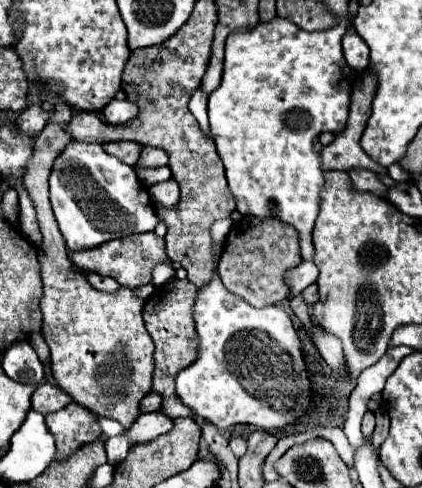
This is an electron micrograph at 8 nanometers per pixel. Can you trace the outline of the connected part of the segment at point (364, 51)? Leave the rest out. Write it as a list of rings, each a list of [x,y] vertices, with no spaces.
[[[346,33],[342,45],[344,45],[344,57],[348,65],[356,71],[364,71],[370,63],[370,49],[366,41],[358,33]]]

